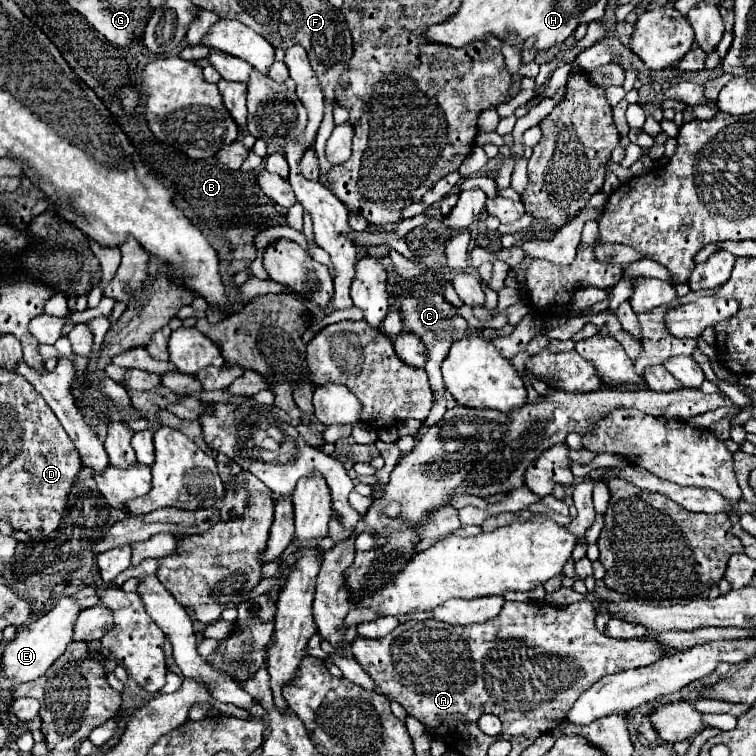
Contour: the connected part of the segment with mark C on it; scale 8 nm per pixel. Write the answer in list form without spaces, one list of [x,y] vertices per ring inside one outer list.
[[[410,285],[408,291],[398,297],[398,301],[400,301],[402,317],[404,317],[404,327],[410,333],[416,333],[418,337],[422,337],[422,341],[428,345],[426,371],[428,371],[428,377],[430,377],[430,387],[434,391],[434,407],[430,409],[430,415],[424,421],[424,427],[432,427],[444,417],[444,413],[448,409],[448,391],[446,391],[446,385],[442,383],[440,363],[444,361],[444,357],[446,357],[450,345],[456,341],[456,337],[460,339],[460,337],[464,337],[468,333],[468,323],[466,323],[466,319],[458,317],[456,309],[450,303],[446,303],[444,297],[436,295],[428,285],[416,285],[416,287]]]

